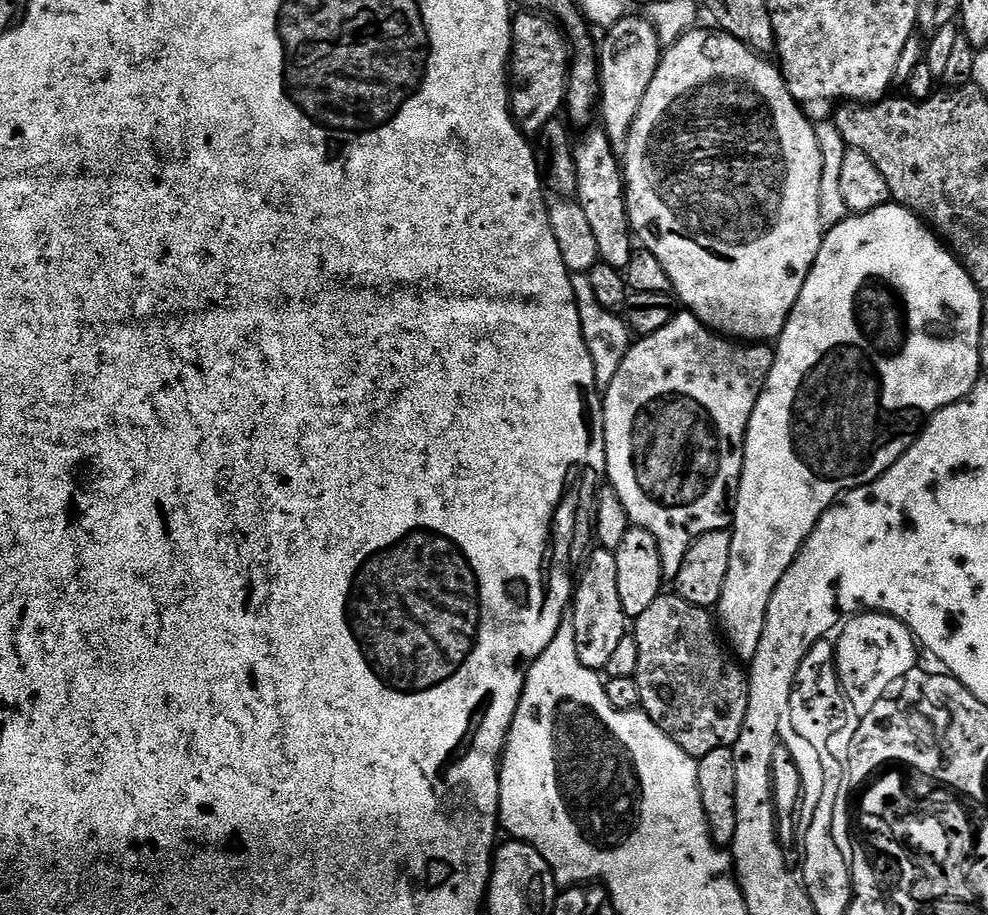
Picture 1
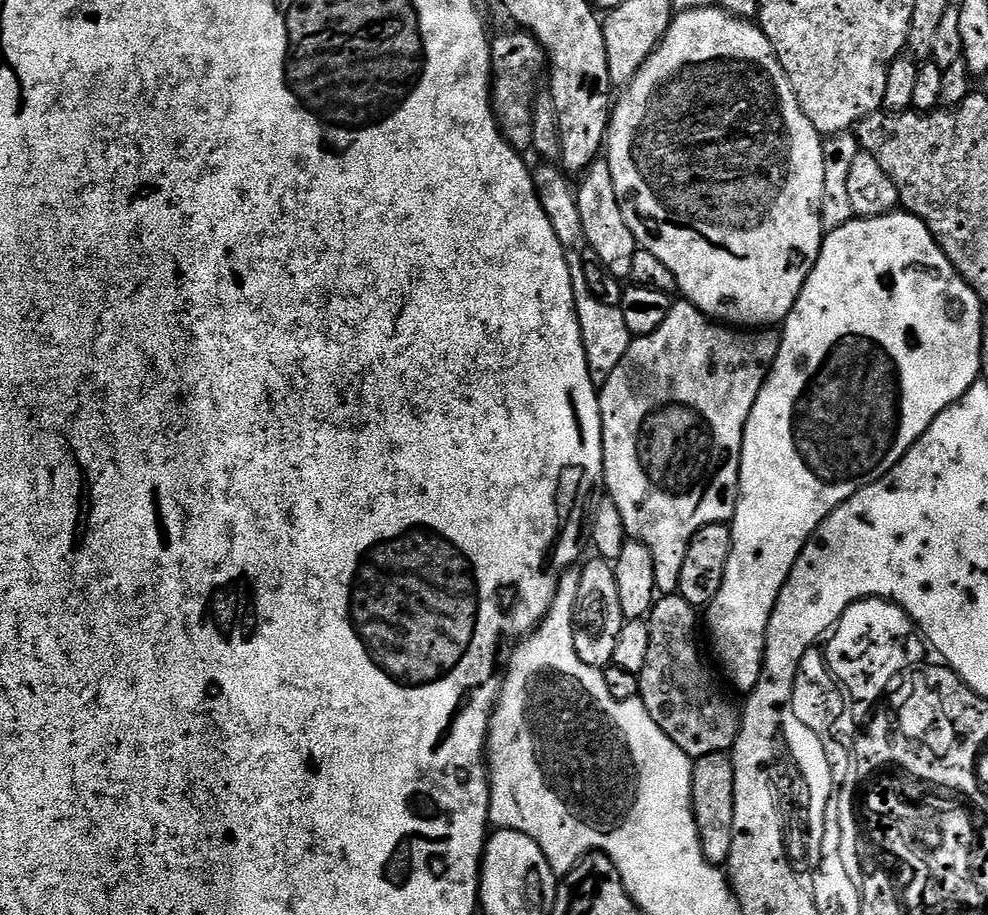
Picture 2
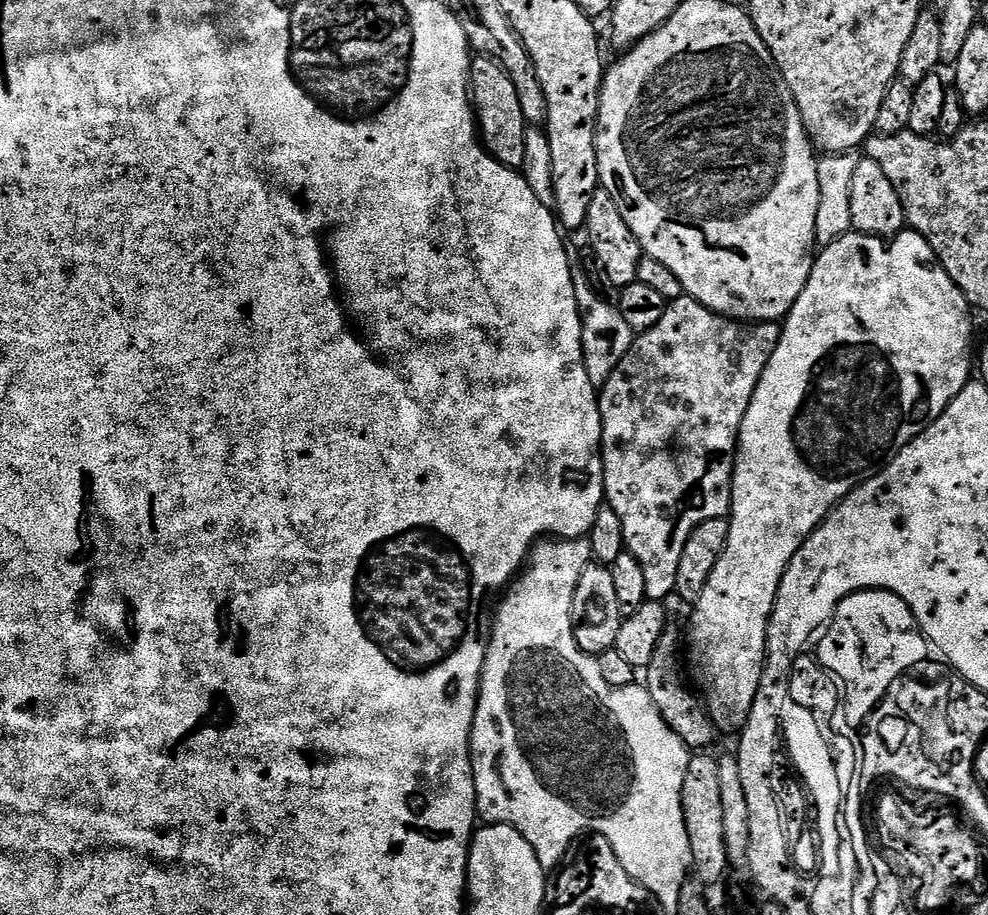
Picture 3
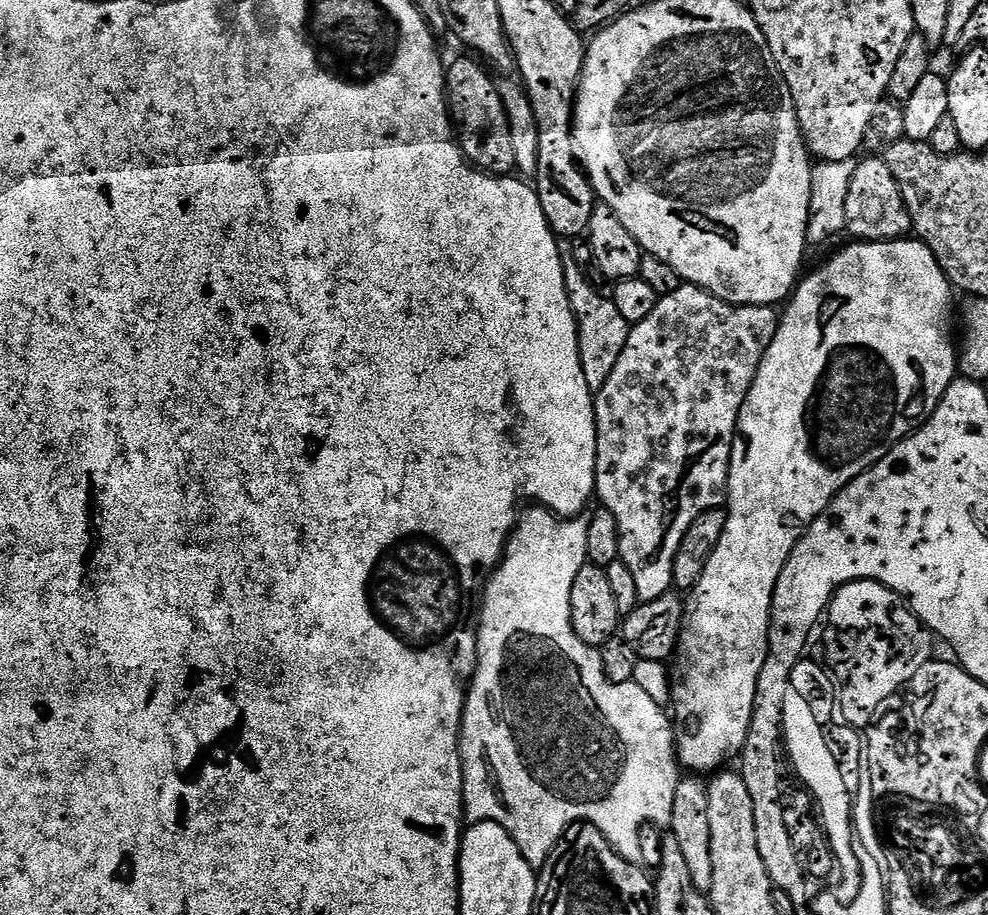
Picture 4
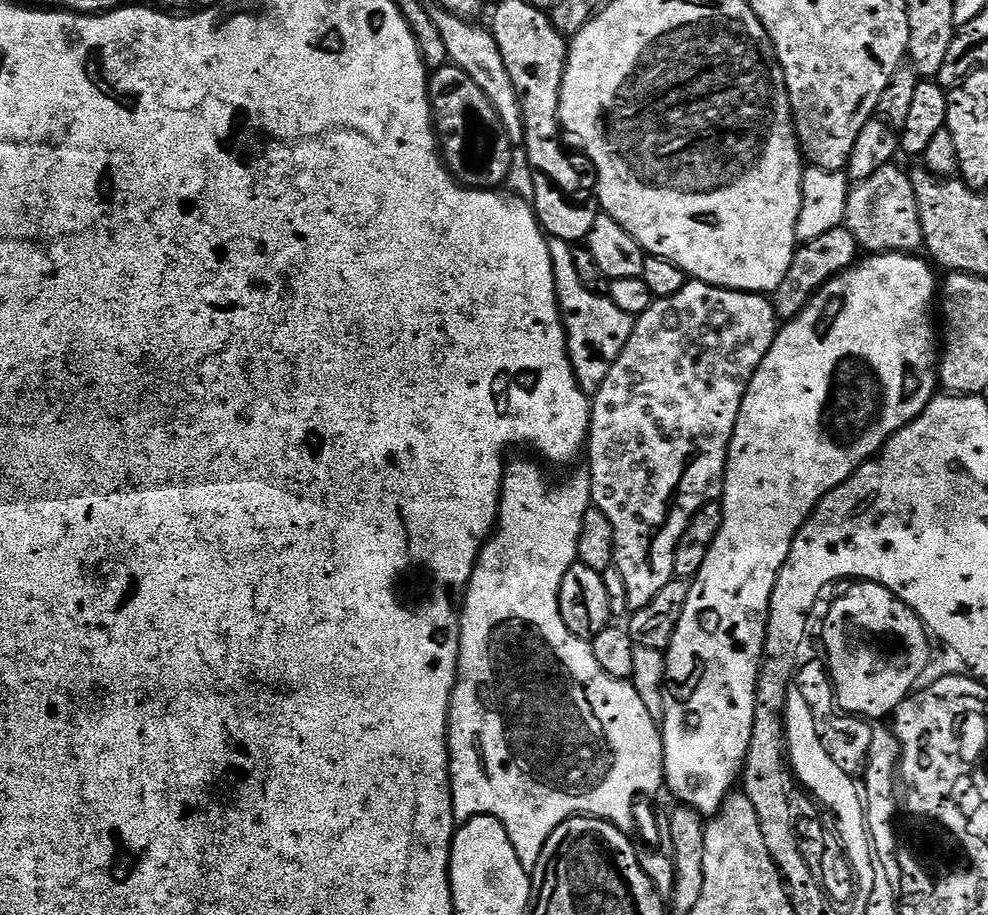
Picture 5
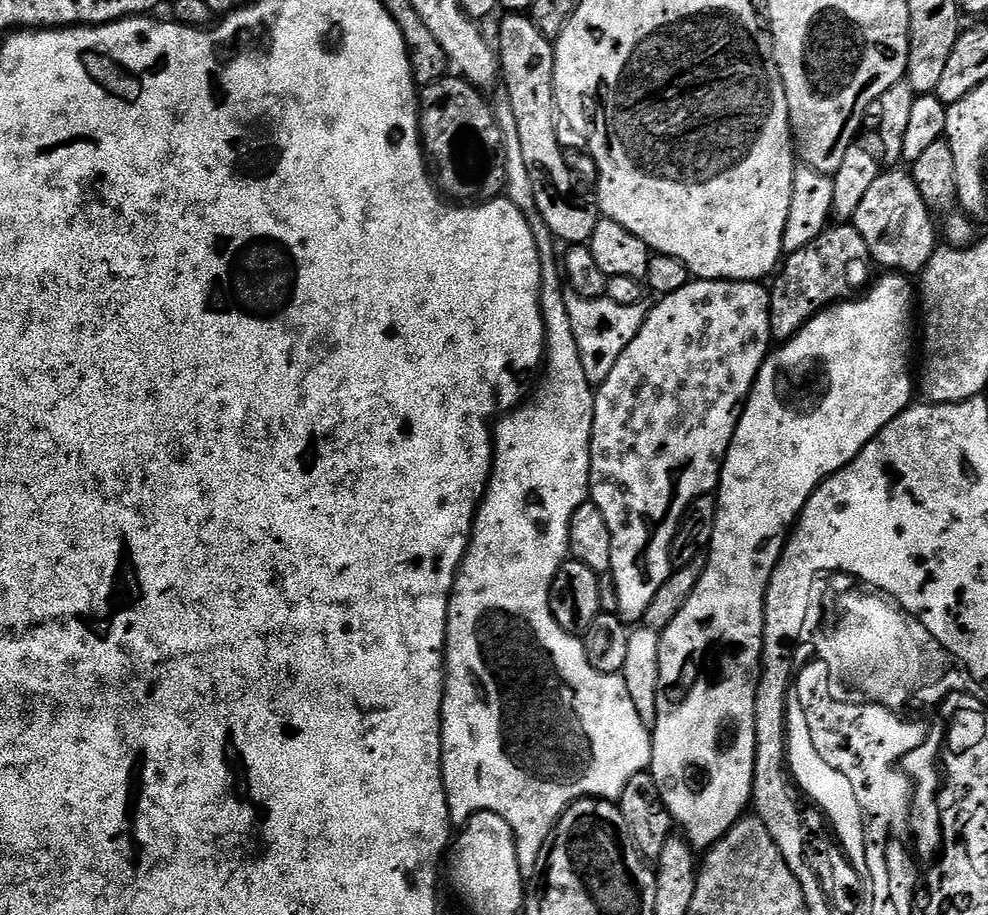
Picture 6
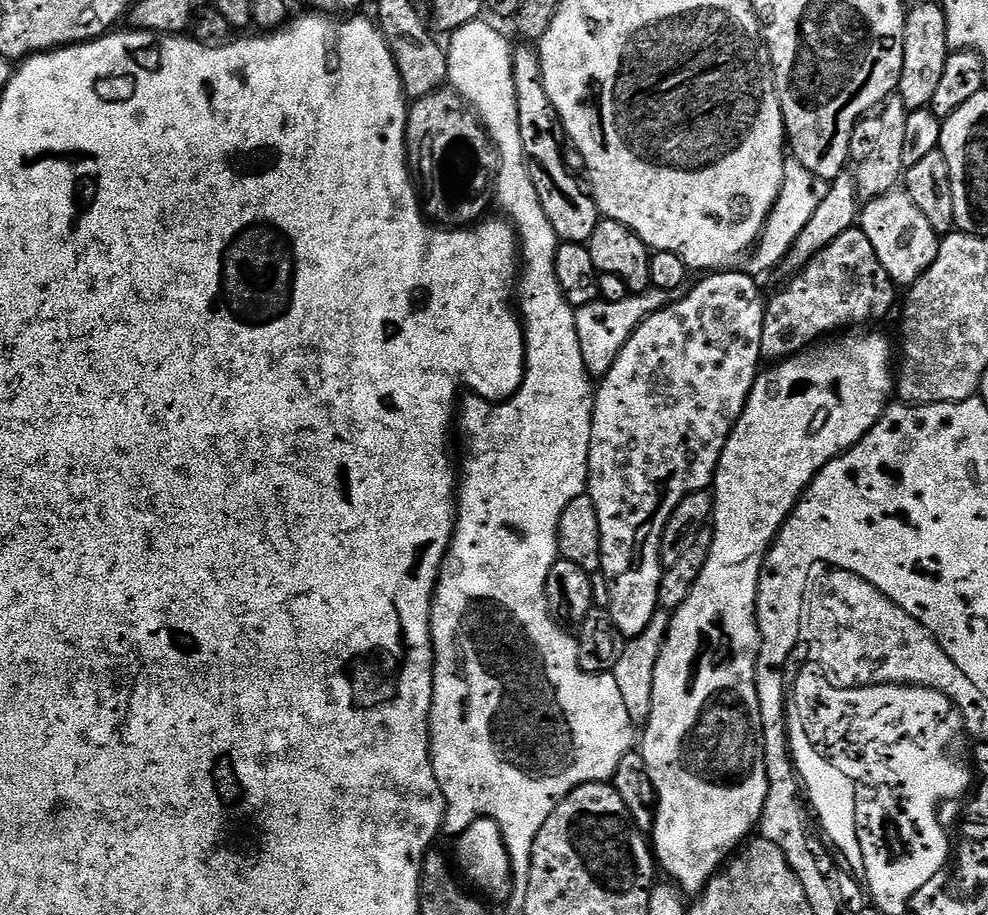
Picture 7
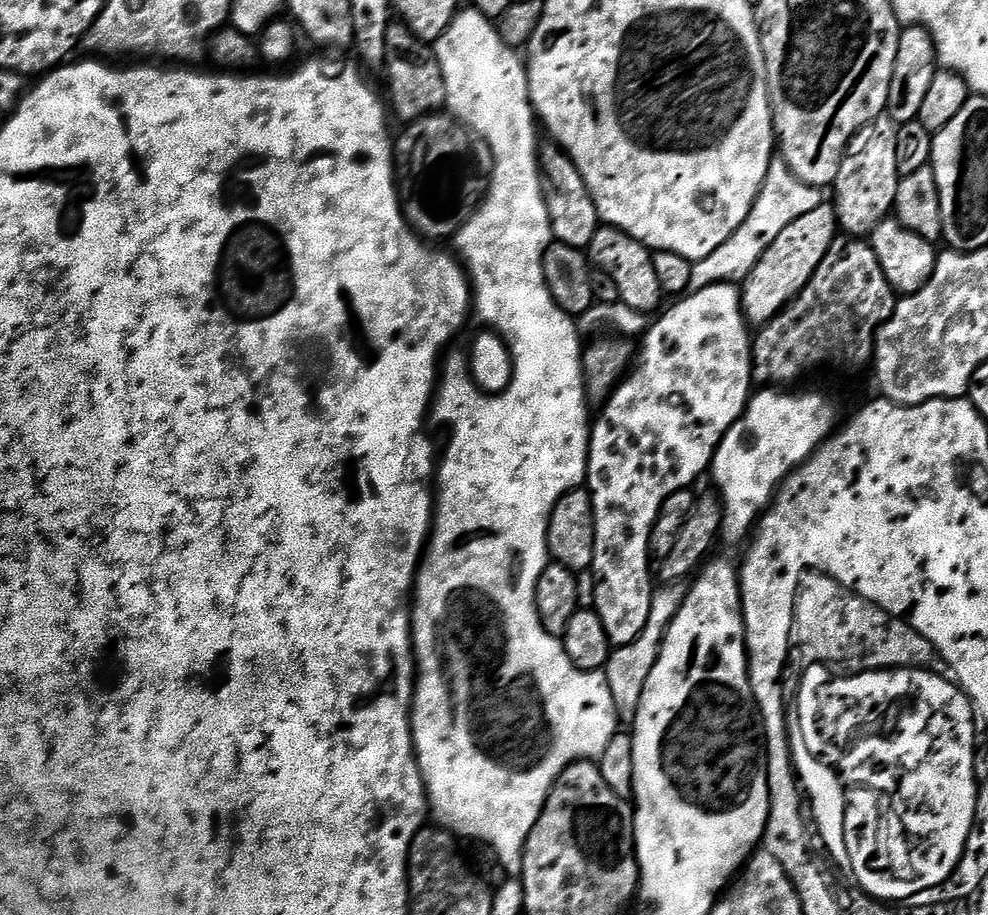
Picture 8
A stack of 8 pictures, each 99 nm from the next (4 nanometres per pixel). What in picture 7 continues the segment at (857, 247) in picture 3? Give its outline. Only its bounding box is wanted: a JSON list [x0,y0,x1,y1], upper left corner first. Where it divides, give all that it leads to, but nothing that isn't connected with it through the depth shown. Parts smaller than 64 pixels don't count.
[642,334,894,894]

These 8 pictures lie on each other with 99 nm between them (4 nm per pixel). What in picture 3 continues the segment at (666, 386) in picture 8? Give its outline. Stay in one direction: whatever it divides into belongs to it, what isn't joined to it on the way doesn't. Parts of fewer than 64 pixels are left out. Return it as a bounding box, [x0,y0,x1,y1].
[598,294,781,602]

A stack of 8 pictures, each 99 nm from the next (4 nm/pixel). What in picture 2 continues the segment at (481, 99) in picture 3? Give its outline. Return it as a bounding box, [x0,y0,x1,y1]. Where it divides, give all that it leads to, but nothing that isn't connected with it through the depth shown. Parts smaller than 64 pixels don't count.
[490,30,545,154]

